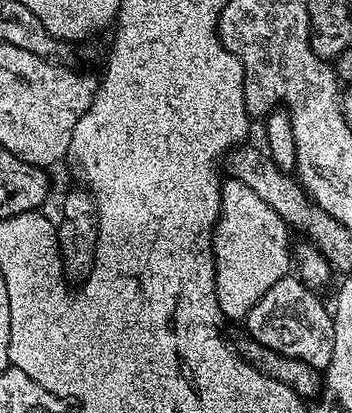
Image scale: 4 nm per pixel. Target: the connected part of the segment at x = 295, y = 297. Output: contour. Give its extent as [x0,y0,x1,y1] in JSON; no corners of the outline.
[246,277,334,369]

